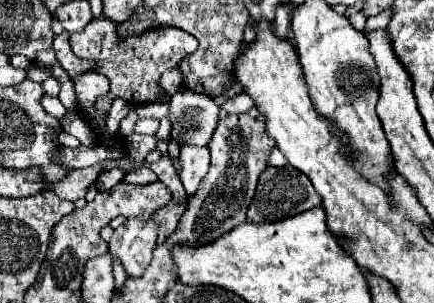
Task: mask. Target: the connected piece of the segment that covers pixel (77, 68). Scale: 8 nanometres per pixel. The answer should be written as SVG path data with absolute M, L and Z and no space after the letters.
M62 32L60 36L54 38L54 50L56 50L56 58L60 60L62 68L68 72L68 78L70 78L70 80L74 80L76 76L80 76L80 74L84 74L84 72L96 70L96 64L92 64L90 60L80 60L80 58L70 50L68 32Z

